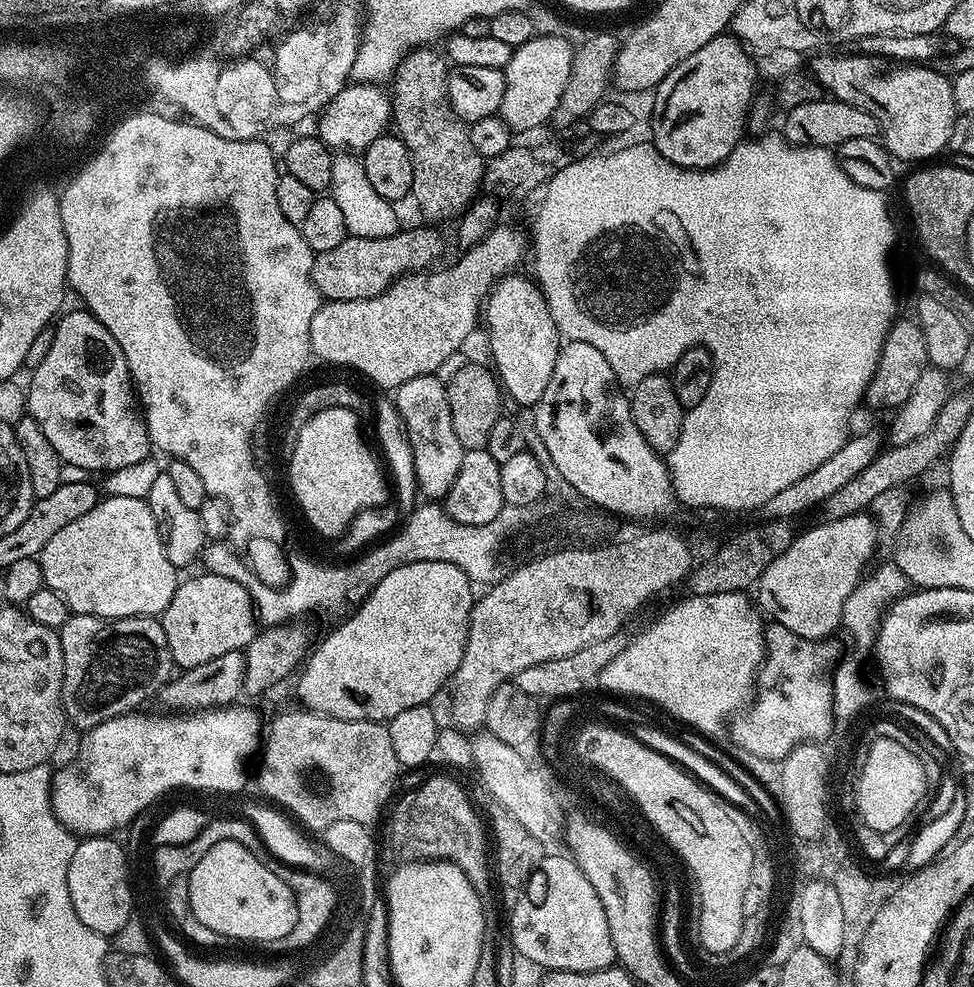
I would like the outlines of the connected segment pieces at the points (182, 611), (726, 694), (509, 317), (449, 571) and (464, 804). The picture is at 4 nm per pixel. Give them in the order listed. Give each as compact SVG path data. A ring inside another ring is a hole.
M205 571L203 575L181 579L174 590L174 598L170 598L170 606L166 606L159 617L172 663L180 670L202 666L202 662L210 662L210 658L219 658L221 654L241 651L258 631L251 591L243 584L213 572Z
M742 592L686 596L641 636L629 639L622 654L602 670L599 687L653 700L697 732L714 734L752 703L756 677L764 663L766 624L749 598Z
M509 274L496 281L486 301L488 344L492 347L494 371L503 391L520 406L534 406L550 386L554 362L562 347L557 317L548 309L545 289L535 279ZM496 363L496 364L495 364Z
M410 562L390 570L359 601L360 609L311 649L300 676L299 703L311 711L326 712L343 720L387 722L394 714L410 710L410 706L432 702L462 662L474 603L472 591L474 585L466 573L450 562Z
M432 776L398 800L388 832L392 835L393 850L401 856L399 859L404 862L449 860L464 871L477 893L485 895L492 880L494 884L493 873L488 873L490 848L488 844L484 845L486 828L484 824L484 828L480 825L480 816L463 786L448 776Z

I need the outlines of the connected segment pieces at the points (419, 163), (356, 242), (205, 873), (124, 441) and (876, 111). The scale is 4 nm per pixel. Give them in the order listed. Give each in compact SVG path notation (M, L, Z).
M421 46L407 51L401 57L400 64L393 76L392 113L393 125L400 140L411 154L411 168L414 182L410 193L411 199L420 205L429 221L440 222L454 213L463 211L477 195L478 186L483 183L486 162L470 141L469 125L454 111L448 94L448 73L450 71L447 59L434 51L433 47Z
M428 227L432 228L416 228L413 232L397 230L382 238L348 235L334 250L315 253L312 261L314 286L325 301L374 298L401 276L431 269L444 252L444 240L436 229L439 227Z
M223 840L214 845L186 877L189 904L203 925L234 940L272 940L278 942L294 929L296 897L286 882L271 872L265 861L257 858L238 840Z
M65 311L55 321L51 329L50 350L46 350L46 358L42 358L42 362L30 372L32 385L29 383L26 388L27 411L36 419L38 426L42 426L42 434L46 434L50 446L58 450L61 461L69 469L81 468L84 472L107 474L122 466L134 466L134 462L149 459L148 426L138 407L138 397L122 346L114 342L110 330L95 320L91 312L79 311Z
M851 54L852 56L820 56L812 64L812 72L816 75L816 80L825 88L825 93L831 94L835 99L846 102L847 104L853 104L859 108L864 108L870 114L874 114L874 118L880 124L880 136L882 137L882 143L889 152L892 153L893 157L897 161L900 160L920 160L916 162L928 162L931 156L936 156L940 151L945 151L948 148L948 143L950 142L950 134L954 130L956 125L957 110L954 106L954 90L952 89L952 81L943 71L935 72L934 67L925 66L923 63L913 63L911 66L896 66L898 68L894 69L889 76L880 76L880 72L876 69L877 61L873 59L871 55L861 55L861 54Z

